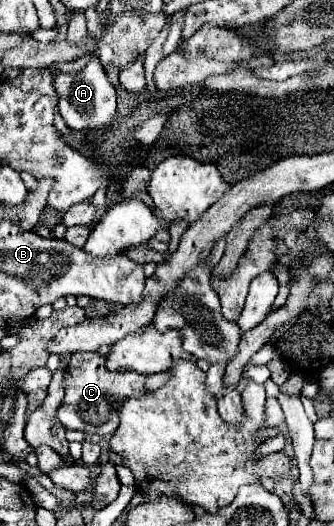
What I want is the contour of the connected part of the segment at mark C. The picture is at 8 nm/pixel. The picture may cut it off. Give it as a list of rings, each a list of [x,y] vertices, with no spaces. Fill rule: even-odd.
[[[76,351],[70,357],[70,367],[64,383],[66,395],[56,411],[56,419],[68,429],[84,431],[90,435],[112,435],[120,421],[118,407],[122,405],[122,401],[148,393],[146,375],[138,375],[136,371],[112,373],[106,369],[106,355],[100,355],[96,351]]]

